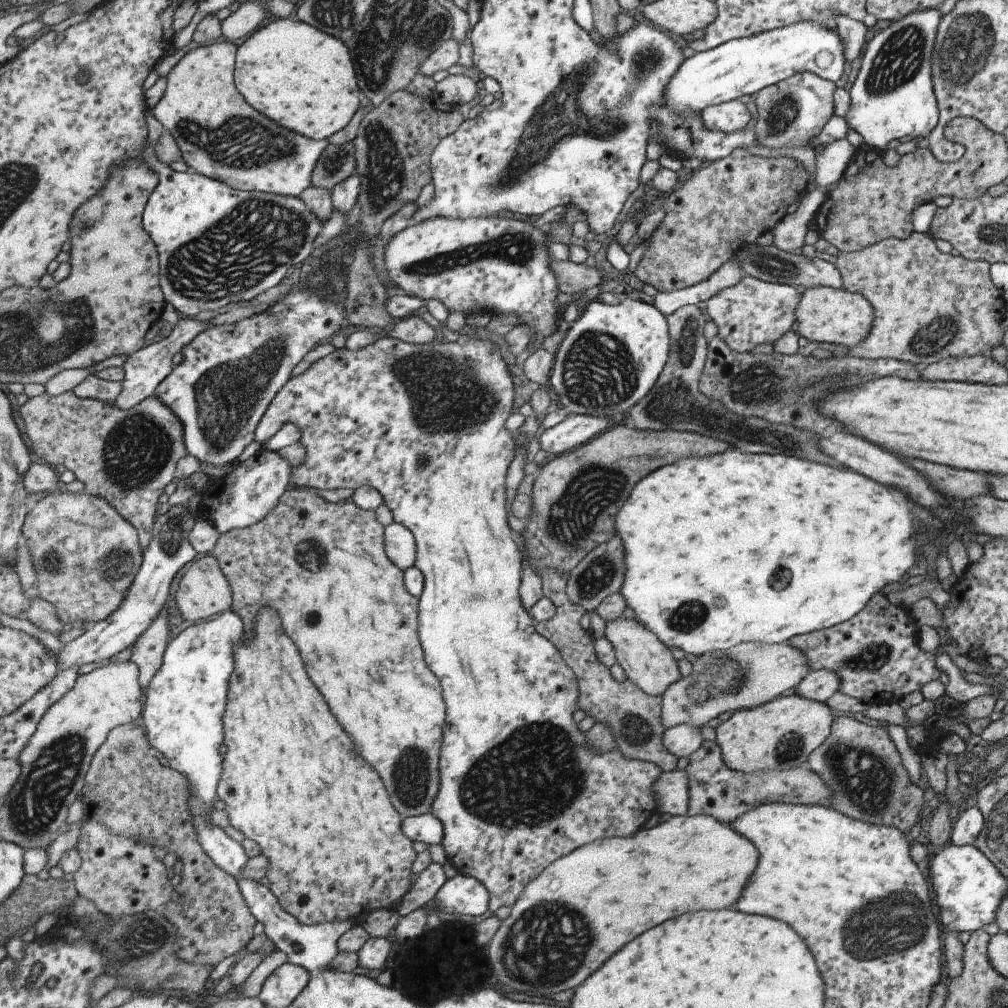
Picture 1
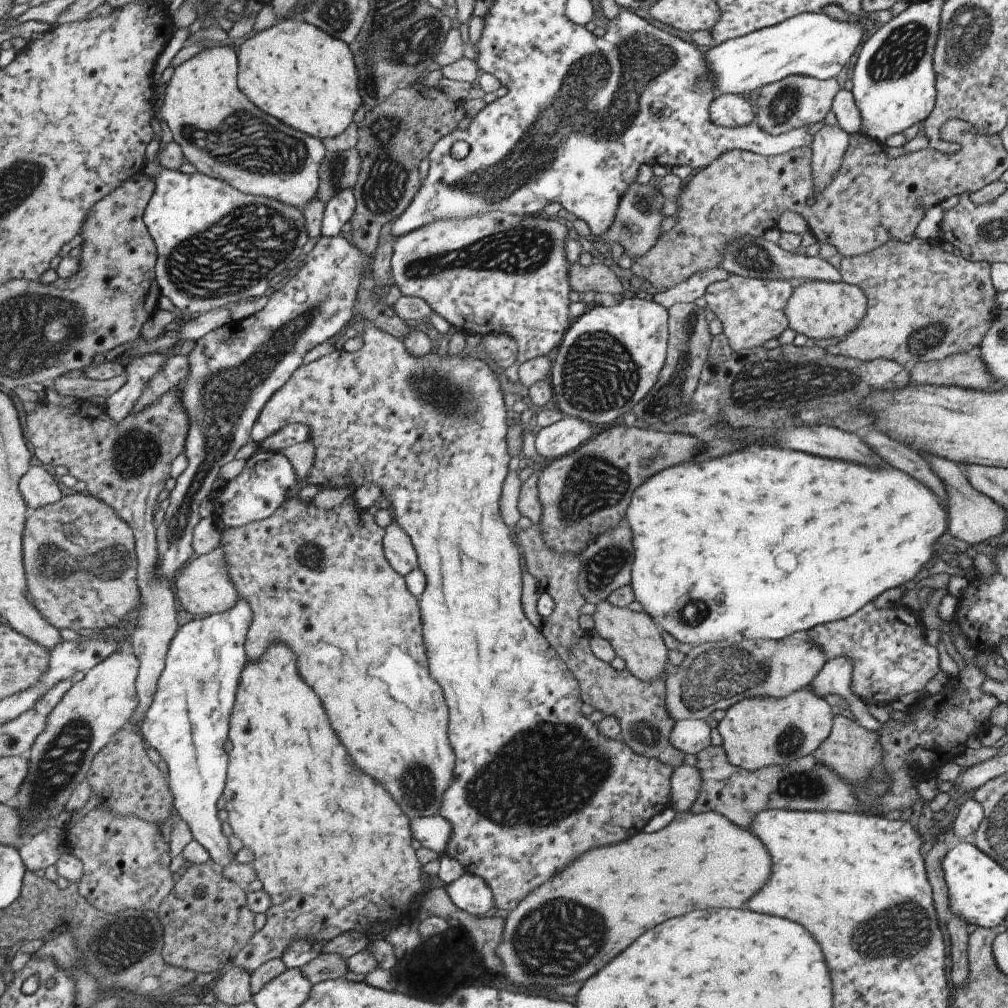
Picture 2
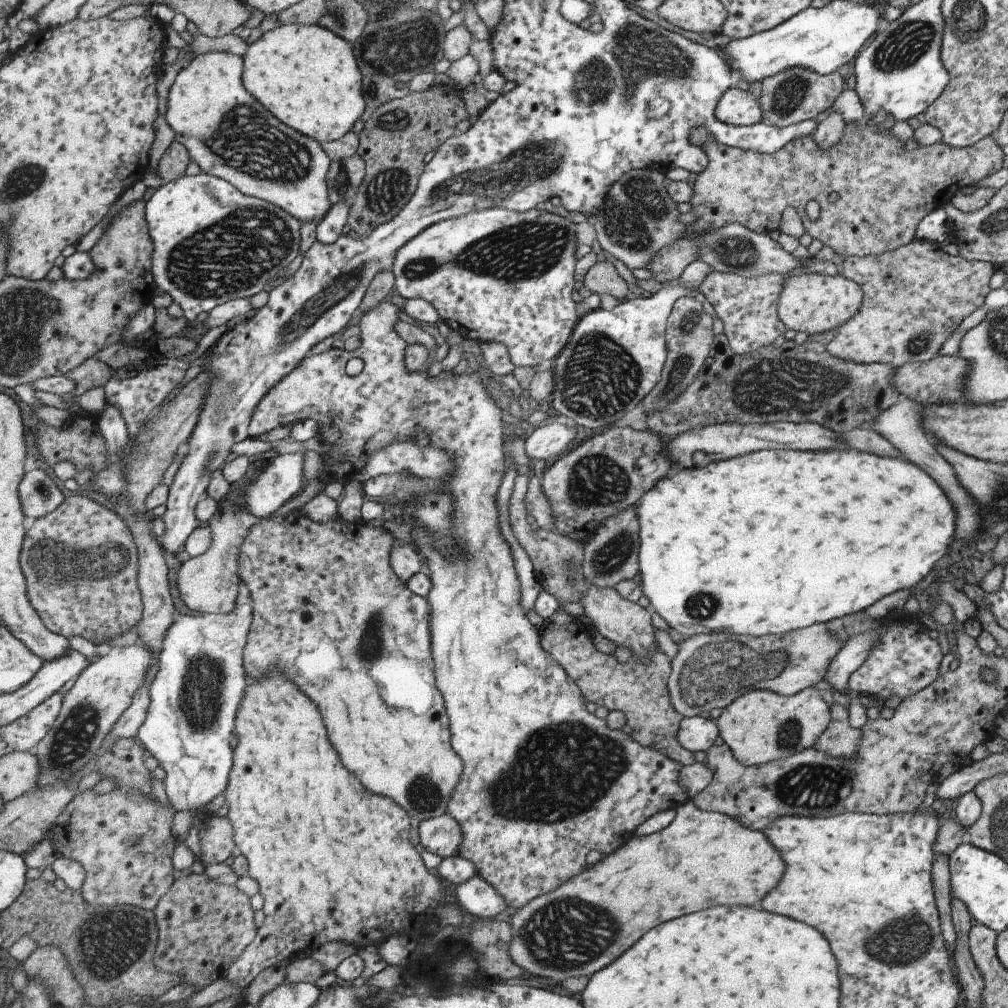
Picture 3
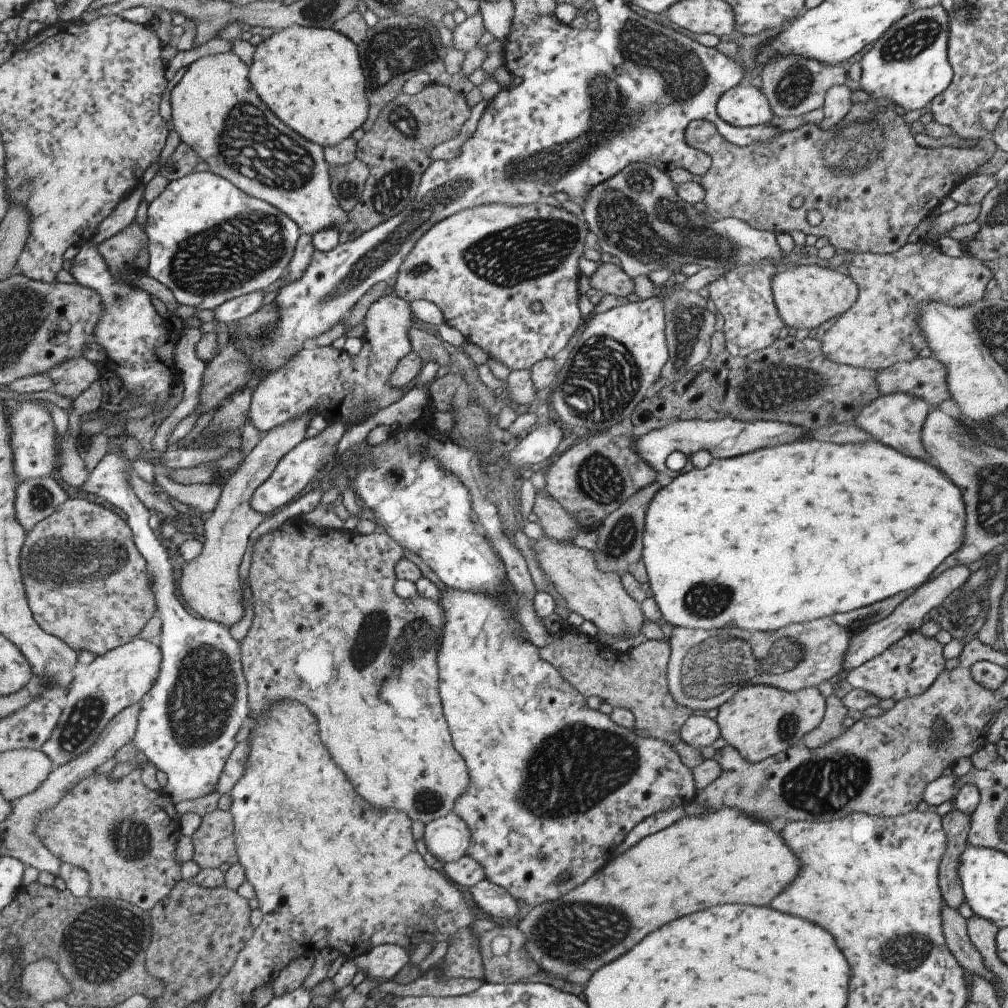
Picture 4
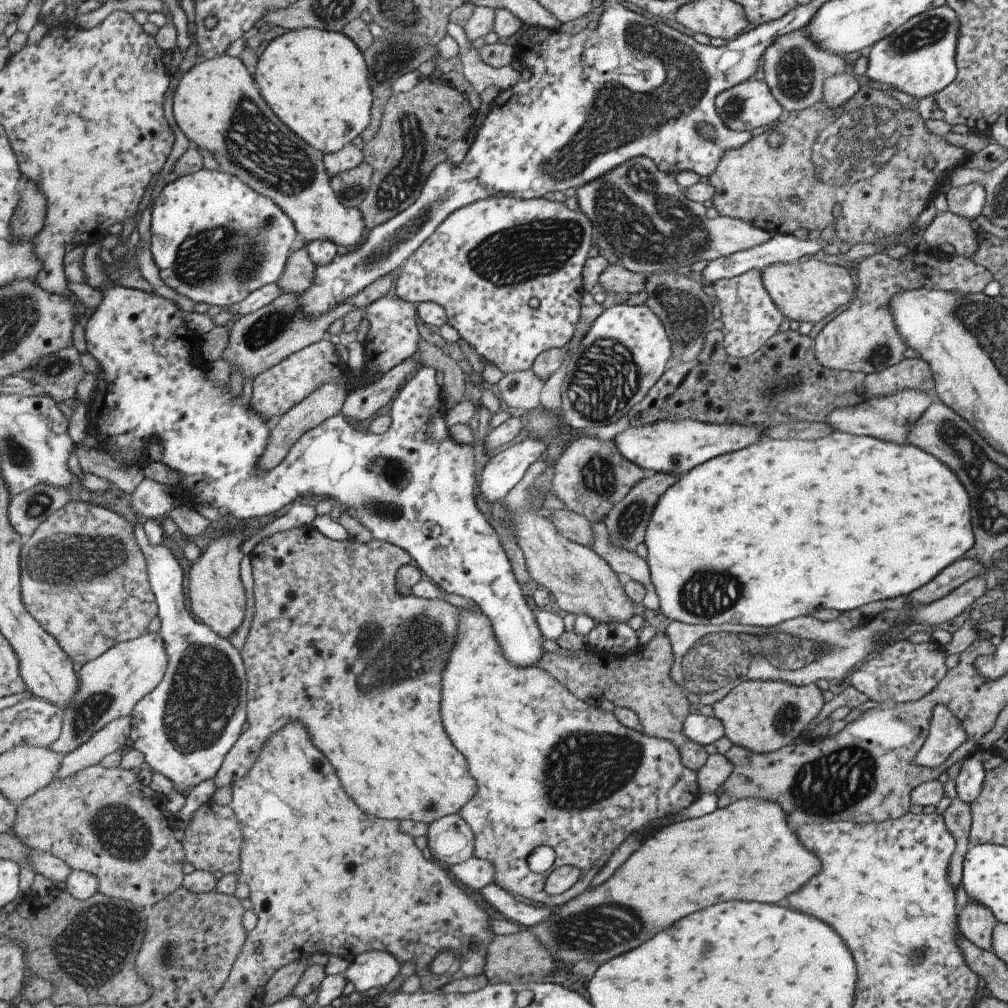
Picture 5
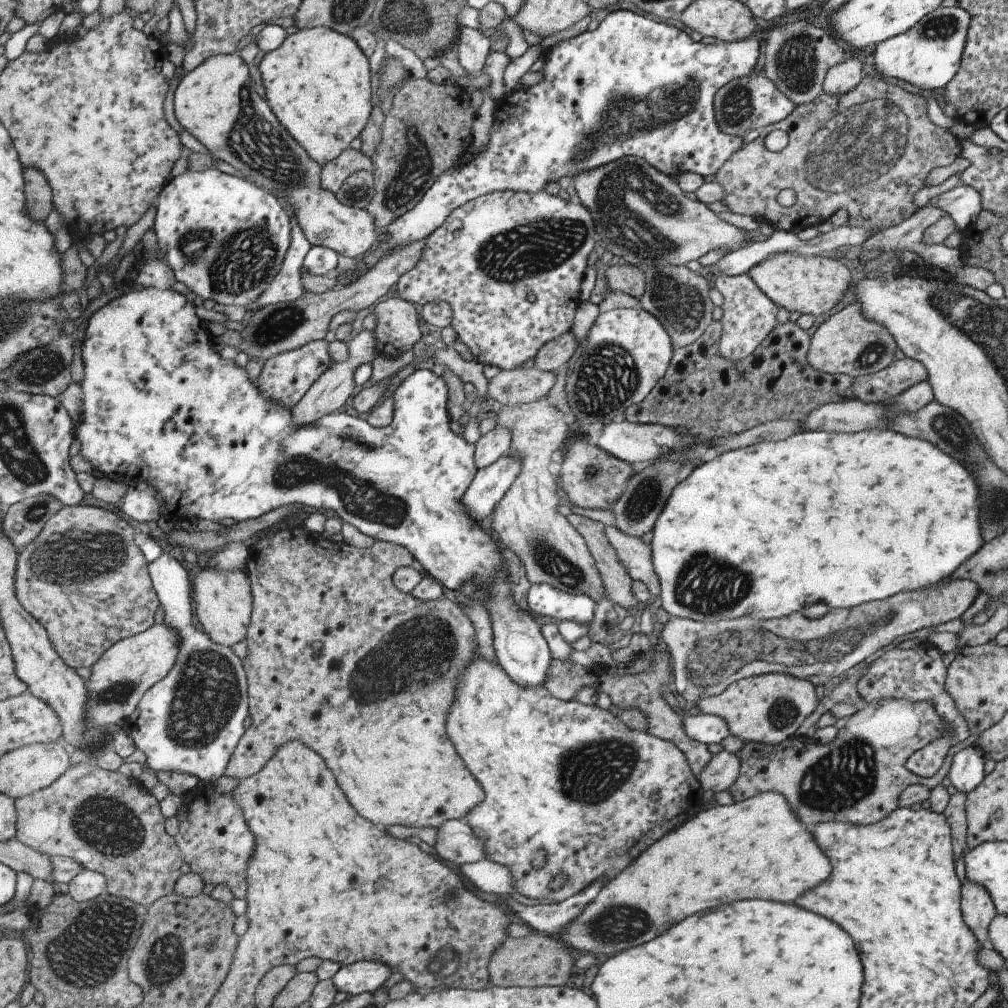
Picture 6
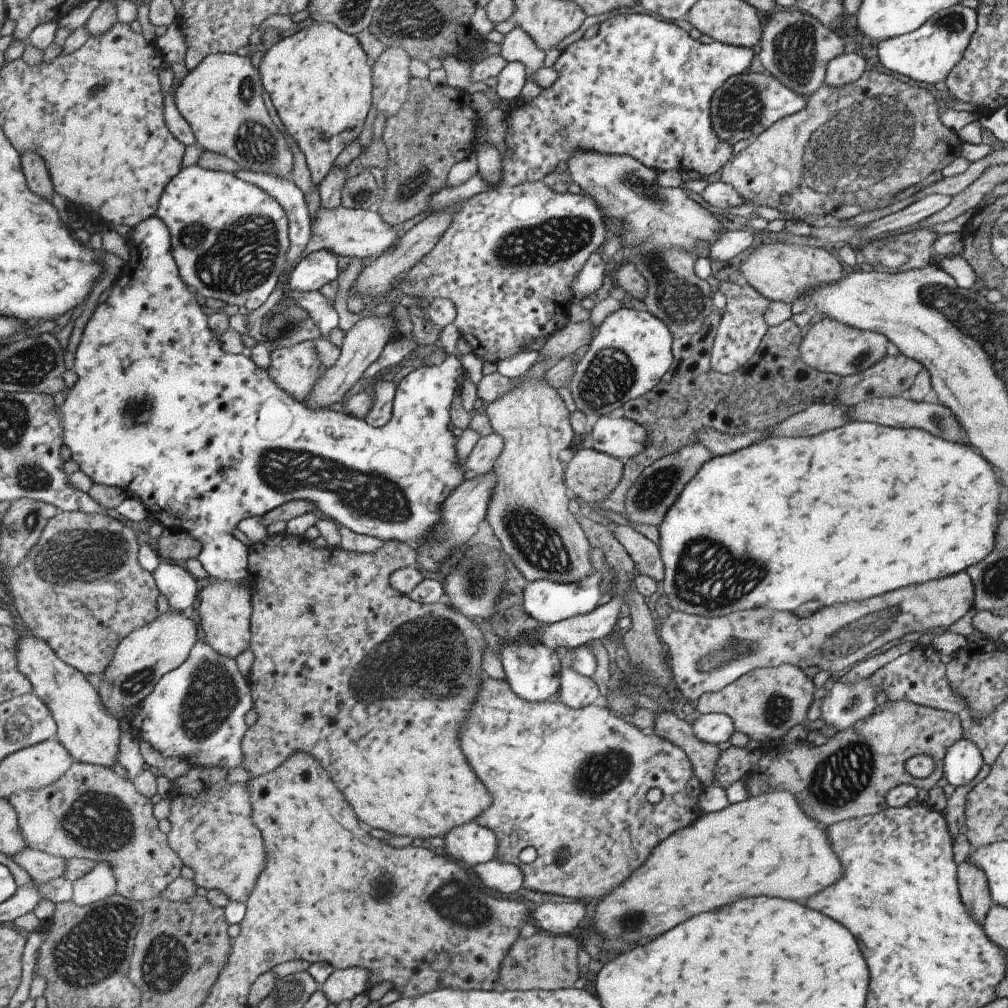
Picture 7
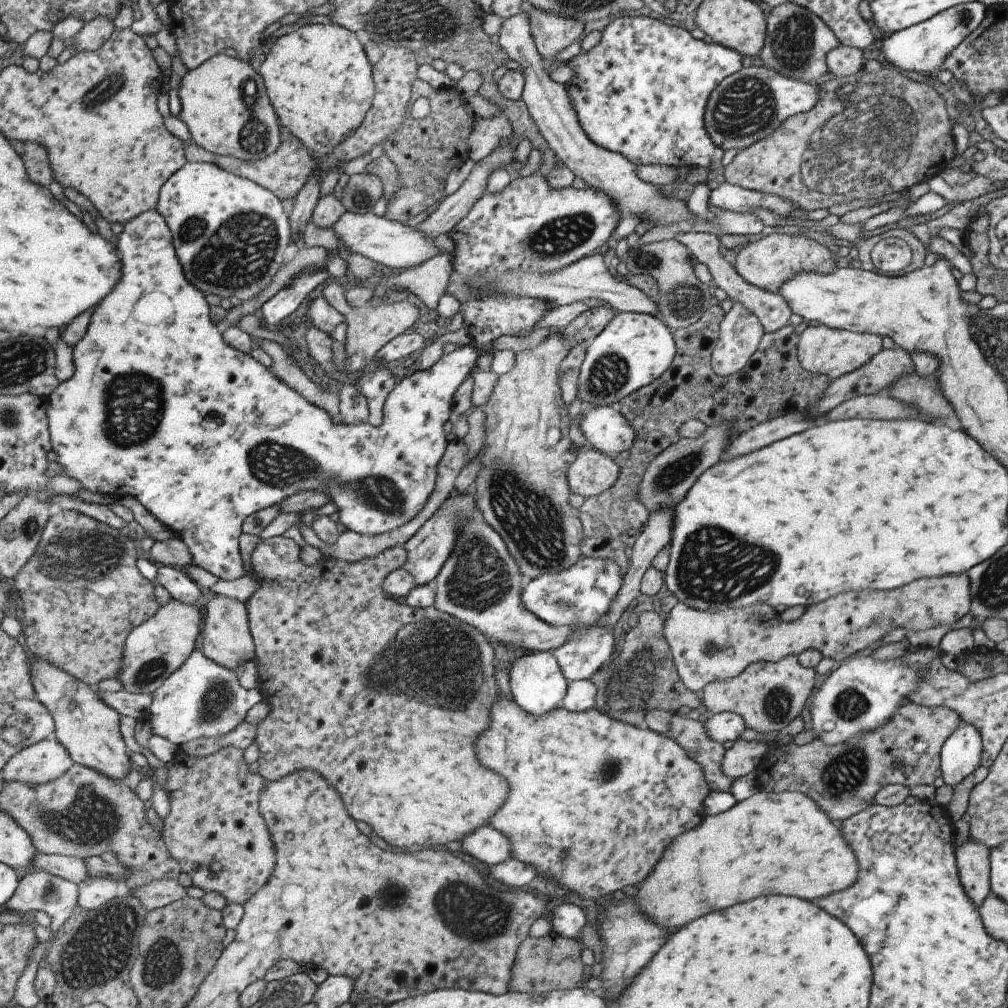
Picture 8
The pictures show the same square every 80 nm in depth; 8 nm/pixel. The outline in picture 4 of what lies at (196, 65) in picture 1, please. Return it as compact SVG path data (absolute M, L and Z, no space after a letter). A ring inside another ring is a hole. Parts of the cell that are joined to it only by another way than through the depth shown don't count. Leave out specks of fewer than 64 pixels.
M229 51L200 57L195 62L189 64L189 68L184 74L178 77L177 84L171 90L171 127L178 134L181 142L188 144L195 152L198 152L198 155L202 158L201 161L206 162L211 172L217 173L219 176L227 178L227 180L233 180L233 184L241 184L241 188L245 188L245 192L249 192L251 196L257 196L257 198L269 201L273 206L280 208L289 218L300 224L303 233L314 236L316 232L324 231L329 227L339 227L342 231L350 233L353 228L351 214L345 212L344 208L340 208L340 202L336 199L336 195L333 192L331 164L326 159L324 148L320 144L305 138L305 136L299 134L296 130L293 130L272 109L269 110L268 104L265 104L265 101L261 100L256 88L253 88L252 82L249 80L249 73L250 66L245 64L237 56L237 53Z

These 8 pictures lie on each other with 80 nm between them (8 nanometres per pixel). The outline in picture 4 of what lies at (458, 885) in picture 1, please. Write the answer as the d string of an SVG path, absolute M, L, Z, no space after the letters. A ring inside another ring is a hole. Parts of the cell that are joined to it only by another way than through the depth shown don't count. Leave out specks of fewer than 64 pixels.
M483 879L477 886L471 887L468 892L476 906L491 918L502 918L508 923L511 916L517 914L517 901L513 900L507 891L500 886Z

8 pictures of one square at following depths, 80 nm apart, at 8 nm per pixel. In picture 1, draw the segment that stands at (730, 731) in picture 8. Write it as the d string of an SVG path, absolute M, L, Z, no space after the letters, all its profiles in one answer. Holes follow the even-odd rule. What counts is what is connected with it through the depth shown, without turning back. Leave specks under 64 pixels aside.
M679 724L672 728L665 729L661 744L667 748L677 759L689 757L697 748L703 744L700 734L701 728L695 728L691 724Z

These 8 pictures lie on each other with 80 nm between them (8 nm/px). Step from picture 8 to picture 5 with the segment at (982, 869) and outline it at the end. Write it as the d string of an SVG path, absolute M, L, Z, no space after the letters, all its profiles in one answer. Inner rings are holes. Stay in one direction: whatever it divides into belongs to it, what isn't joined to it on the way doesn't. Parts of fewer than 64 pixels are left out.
M968 899L967 905L957 909L956 922L962 935L977 948L991 952L993 927L998 923L991 911Z

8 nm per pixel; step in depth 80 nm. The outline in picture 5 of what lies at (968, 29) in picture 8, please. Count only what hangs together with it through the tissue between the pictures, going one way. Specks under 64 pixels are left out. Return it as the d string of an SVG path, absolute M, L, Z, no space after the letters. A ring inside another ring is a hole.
M947 5L929 7L871 45L864 75L873 82L882 82L909 94L913 103L916 99L933 96L956 75L954 52L957 30L955 13Z

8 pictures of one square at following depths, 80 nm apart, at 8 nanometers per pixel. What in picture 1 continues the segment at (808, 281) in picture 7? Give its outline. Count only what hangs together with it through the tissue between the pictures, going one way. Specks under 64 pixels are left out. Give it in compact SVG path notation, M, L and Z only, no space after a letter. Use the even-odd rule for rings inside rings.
M825 286L805 288L799 294L794 319L798 324L796 333L799 337L808 341L841 344L845 348L857 346L869 334L871 320L873 320L873 310L861 294L842 288L835 289Z

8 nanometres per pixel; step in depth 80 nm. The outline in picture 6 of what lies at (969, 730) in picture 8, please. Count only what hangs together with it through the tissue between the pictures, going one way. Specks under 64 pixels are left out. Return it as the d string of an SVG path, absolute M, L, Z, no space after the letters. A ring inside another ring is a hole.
M975 746L960 748L951 756L947 777L956 791L974 791L984 778L984 754Z

